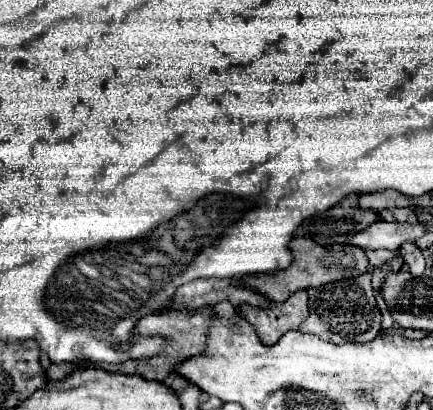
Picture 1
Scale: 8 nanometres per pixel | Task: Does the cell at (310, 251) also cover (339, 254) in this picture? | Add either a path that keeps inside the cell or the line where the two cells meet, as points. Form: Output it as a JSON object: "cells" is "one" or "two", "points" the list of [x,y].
{"cells":"one","points":[[325,253]]}

